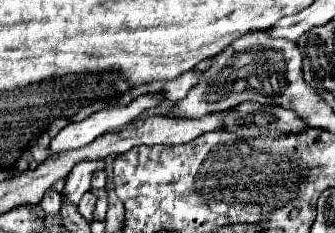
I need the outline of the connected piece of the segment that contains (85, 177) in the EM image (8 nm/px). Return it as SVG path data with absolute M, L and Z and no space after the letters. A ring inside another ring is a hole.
M83 160L77 166L73 166L73 170L67 176L67 184L63 194L67 194L69 202L77 204L81 200L81 194L85 194L91 188L91 178L97 170L105 170L105 160Z

